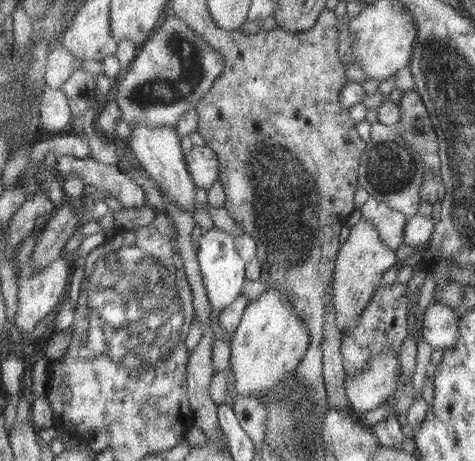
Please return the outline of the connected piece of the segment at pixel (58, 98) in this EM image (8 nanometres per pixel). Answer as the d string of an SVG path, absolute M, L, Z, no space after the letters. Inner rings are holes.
M48 87L38 99L42 128L55 135L60 134L63 129L70 128L73 112L67 93L62 88Z

